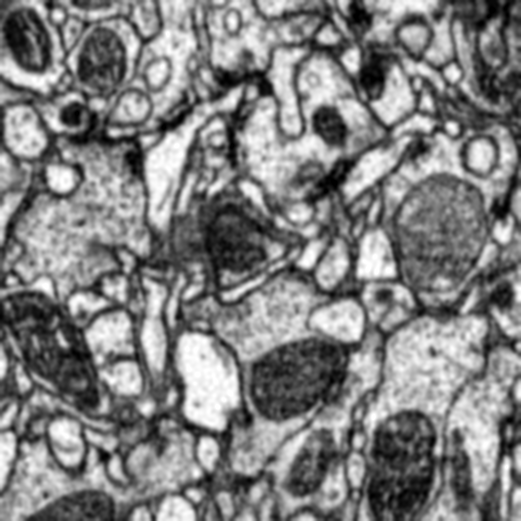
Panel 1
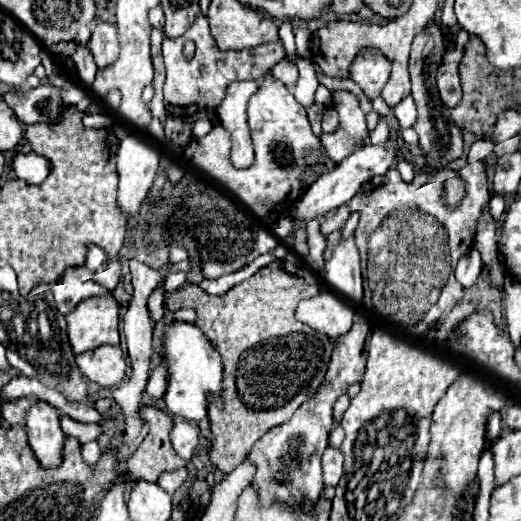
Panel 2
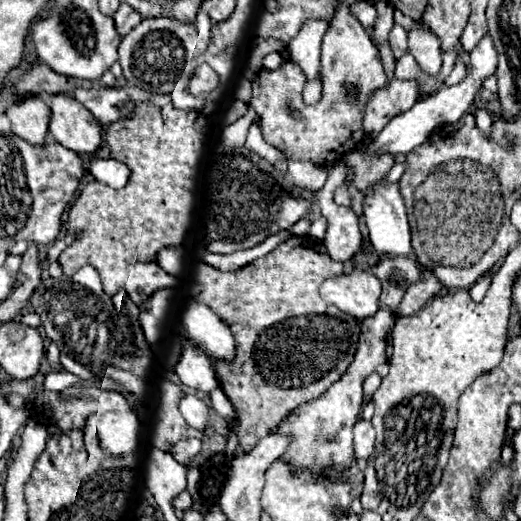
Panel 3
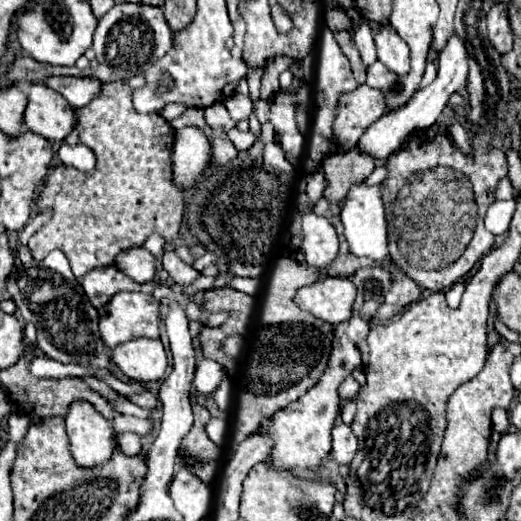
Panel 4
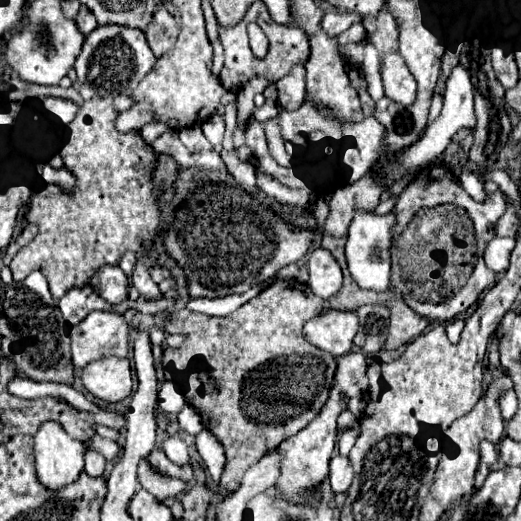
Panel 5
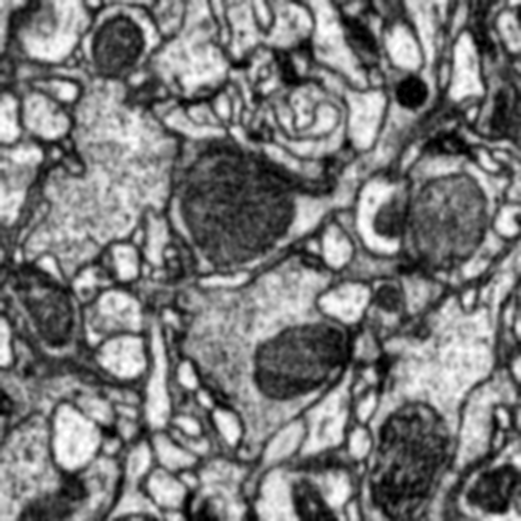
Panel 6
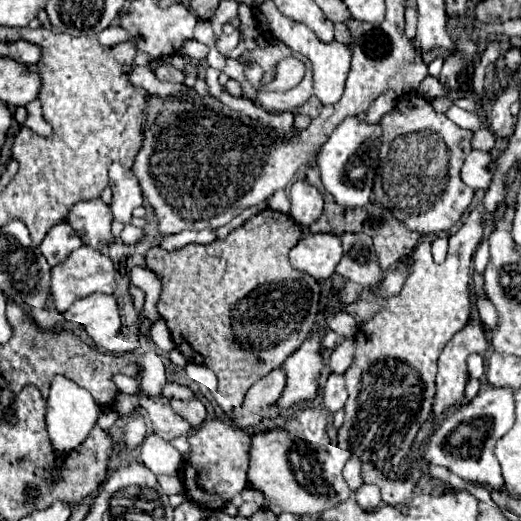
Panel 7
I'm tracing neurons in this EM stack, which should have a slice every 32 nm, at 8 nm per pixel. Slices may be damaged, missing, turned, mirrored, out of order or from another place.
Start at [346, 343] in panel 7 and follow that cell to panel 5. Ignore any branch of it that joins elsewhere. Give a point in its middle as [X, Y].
[347, 439]

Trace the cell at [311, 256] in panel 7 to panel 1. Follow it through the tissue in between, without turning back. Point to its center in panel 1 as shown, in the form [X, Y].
[343, 320]

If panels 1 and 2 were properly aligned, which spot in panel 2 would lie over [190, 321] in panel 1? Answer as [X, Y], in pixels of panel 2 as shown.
[177, 309]

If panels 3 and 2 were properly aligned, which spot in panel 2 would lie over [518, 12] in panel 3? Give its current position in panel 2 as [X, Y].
[439, 65]

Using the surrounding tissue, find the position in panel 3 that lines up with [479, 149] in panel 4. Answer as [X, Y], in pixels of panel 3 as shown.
[505, 145]

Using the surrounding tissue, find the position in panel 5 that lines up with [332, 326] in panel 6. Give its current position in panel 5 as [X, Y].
[318, 354]

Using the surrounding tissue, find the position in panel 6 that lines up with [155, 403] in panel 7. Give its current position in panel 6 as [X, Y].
[159, 434]

